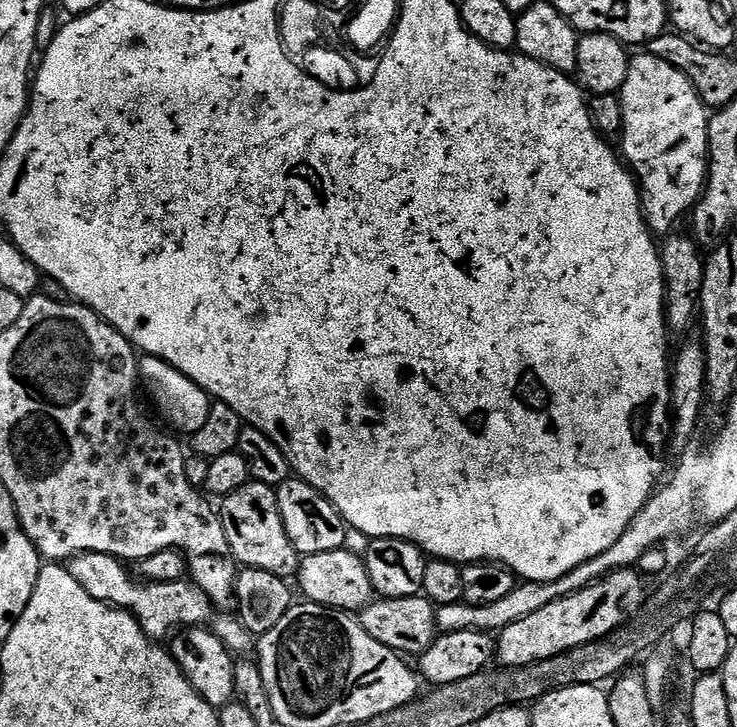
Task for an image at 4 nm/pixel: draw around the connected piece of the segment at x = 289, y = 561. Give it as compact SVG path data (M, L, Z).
M249 479L247 484L223 497L221 504L224 505L219 505L218 511L222 530L226 530L228 552L237 565L266 570L285 578L297 575L302 557L290 542L286 526L282 526L282 514L278 514L278 498L273 485Z

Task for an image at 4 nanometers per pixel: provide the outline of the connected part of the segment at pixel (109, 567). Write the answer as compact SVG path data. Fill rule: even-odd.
M82 552L78 556L73 556L67 561L66 567L74 582L78 582L78 586L82 586L82 590L86 590L90 598L102 600L114 608L123 608L124 611L131 612L132 617L139 622L140 629L153 642L167 641L174 630L199 628L209 623L208 611L213 611L214 605L199 586L187 579L157 584L137 582L133 573L129 569L129 573L124 569L127 568L125 561L118 559L117 556L97 552Z

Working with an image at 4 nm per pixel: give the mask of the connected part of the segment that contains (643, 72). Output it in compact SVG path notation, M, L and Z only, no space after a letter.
M651 54L633 55L628 62L626 82L618 93L624 115L623 159L634 173L640 190L640 205L644 208L644 220L654 234L668 234L680 219L687 217L708 181L708 121L709 109L694 90L690 78L682 74L670 62Z

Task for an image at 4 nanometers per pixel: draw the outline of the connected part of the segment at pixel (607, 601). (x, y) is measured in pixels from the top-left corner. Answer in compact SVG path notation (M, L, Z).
M636 570L611 573L602 580L587 584L581 592L558 598L558 602L550 602L550 606L542 606L542 610L534 610L534 614L507 625L495 637L495 663L501 668L530 666L534 662L546 662L546 658L566 654L566 650L606 638L631 620L644 605L646 591L640 580L644 581Z

